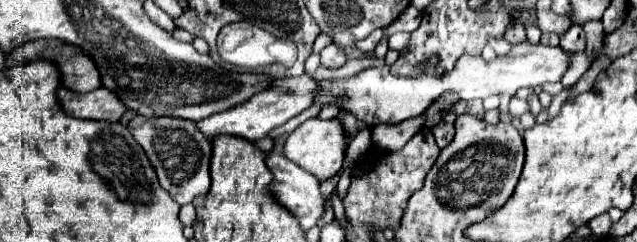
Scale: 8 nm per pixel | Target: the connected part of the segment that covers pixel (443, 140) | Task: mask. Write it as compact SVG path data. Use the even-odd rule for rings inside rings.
M451 107L449 111L445 111L443 113L443 117L441 117L441 123L439 125L435 125L431 131L433 131L433 135L435 135L435 141L437 141L437 145L439 145L439 149L443 149L445 145L449 145L451 143L451 139L453 139L453 121L455 121L455 107Z

